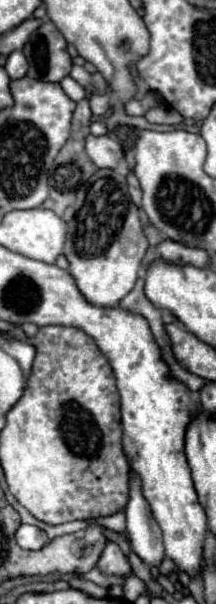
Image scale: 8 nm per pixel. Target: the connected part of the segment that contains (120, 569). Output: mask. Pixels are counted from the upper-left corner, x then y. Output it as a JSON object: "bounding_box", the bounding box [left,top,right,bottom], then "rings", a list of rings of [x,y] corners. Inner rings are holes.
{"bounding_box":[98,542,130,576],"rings":[[[108,542],[100,560],[98,560],[98,568],[104,574],[116,574],[116,576],[126,576],[130,574],[130,564],[128,558],[122,554],[122,550],[118,548],[116,542]]]}

